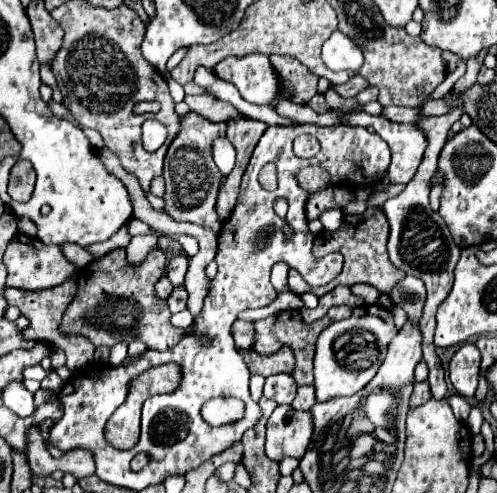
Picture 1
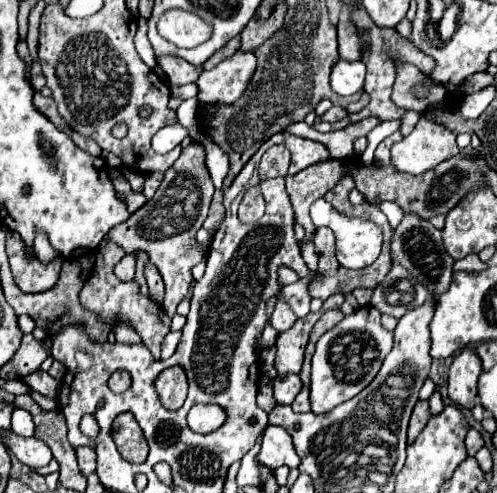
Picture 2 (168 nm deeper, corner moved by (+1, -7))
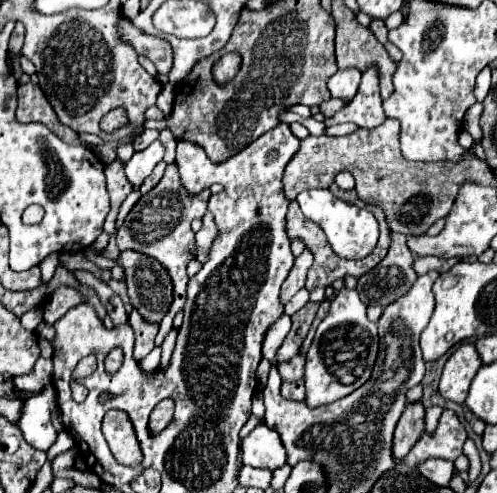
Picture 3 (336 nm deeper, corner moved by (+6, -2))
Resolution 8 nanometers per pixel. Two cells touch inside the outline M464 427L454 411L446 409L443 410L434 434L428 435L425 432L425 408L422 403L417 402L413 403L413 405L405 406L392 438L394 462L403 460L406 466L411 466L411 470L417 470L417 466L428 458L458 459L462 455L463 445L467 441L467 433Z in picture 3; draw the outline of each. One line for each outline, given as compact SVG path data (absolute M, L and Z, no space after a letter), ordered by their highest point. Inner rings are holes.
M421 402L405 406L394 429L392 455L394 462L404 460L425 432L425 408Z
M443 410L434 434L424 432L403 462L406 466L411 466L411 470L417 470L417 466L428 458L458 459L467 441L464 427L454 411Z

